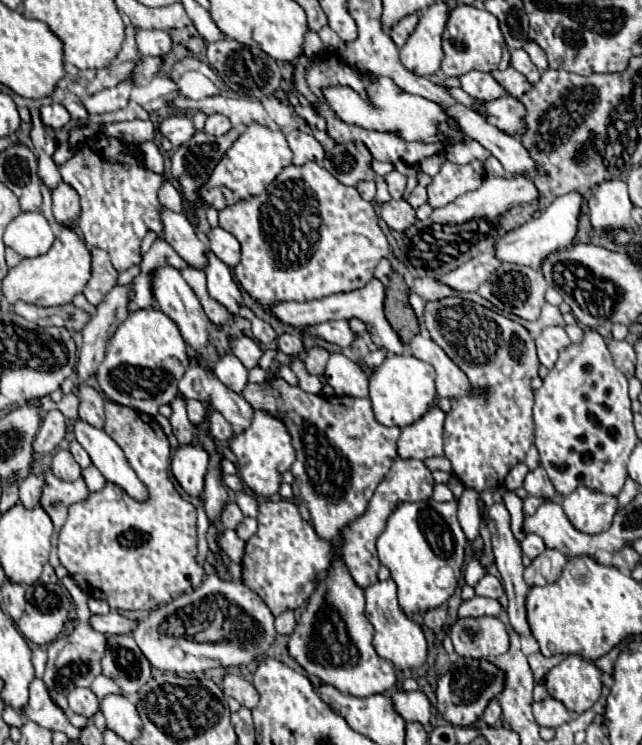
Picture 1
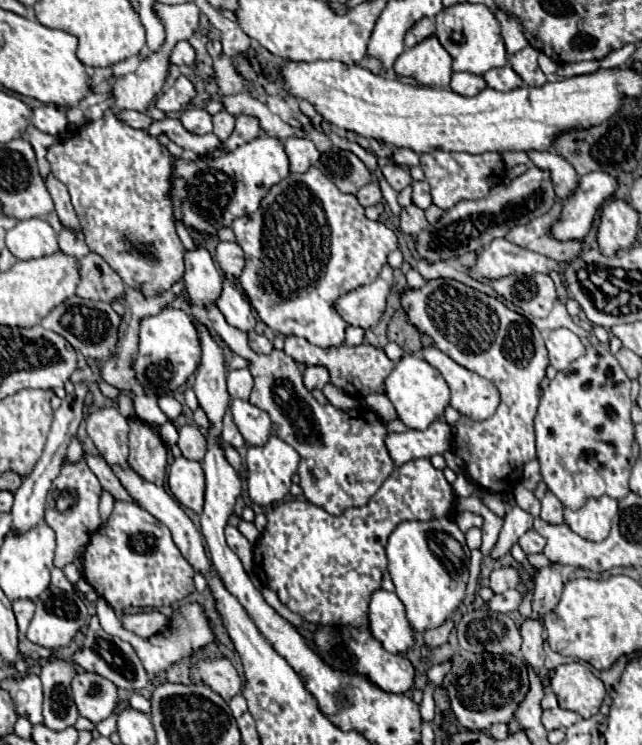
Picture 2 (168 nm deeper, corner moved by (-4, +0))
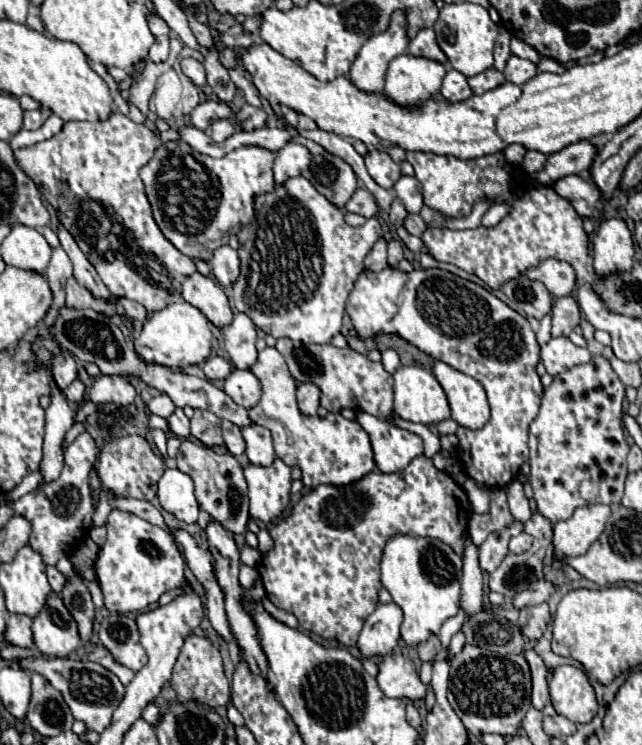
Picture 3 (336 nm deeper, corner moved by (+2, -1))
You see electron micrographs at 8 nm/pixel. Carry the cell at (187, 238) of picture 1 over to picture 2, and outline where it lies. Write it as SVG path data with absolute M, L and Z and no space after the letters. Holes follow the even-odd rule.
M197 245L197 249L185 251L183 281L195 305L205 307L205 301L215 303L217 293L221 293L221 271L205 247Z

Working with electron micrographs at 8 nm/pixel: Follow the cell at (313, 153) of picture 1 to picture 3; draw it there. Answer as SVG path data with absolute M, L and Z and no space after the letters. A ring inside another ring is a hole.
M287 142L287 146L283 146L279 154L275 154L275 164L273 164L275 182L283 184L287 178L305 174L309 170L309 164L311 164L309 150L297 142Z

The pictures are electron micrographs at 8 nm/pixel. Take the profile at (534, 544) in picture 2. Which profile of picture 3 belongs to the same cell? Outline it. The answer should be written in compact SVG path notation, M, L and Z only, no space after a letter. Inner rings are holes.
M521 532L521 534L517 534L517 536L511 538L511 542L509 542L509 552L513 552L513 554L523 554L525 550L531 548L531 542L533 542L533 538L531 538L529 534Z

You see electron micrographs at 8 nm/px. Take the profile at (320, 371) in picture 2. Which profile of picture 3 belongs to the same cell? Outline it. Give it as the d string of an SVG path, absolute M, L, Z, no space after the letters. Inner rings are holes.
M299 384L297 404L299 404L301 414L315 416L317 408L319 408L319 388L315 384Z

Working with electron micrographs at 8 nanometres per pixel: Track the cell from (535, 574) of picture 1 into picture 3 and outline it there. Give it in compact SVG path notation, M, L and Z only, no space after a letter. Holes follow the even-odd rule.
M547 604L539 606L527 606L519 610L519 628L529 640L539 640L551 620Z

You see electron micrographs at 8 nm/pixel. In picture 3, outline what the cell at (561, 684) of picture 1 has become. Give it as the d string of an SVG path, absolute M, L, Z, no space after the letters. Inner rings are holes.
M559 666L553 670L549 680L551 702L557 714L569 718L571 722L591 722L597 714L597 700L593 686L585 672L575 666Z

